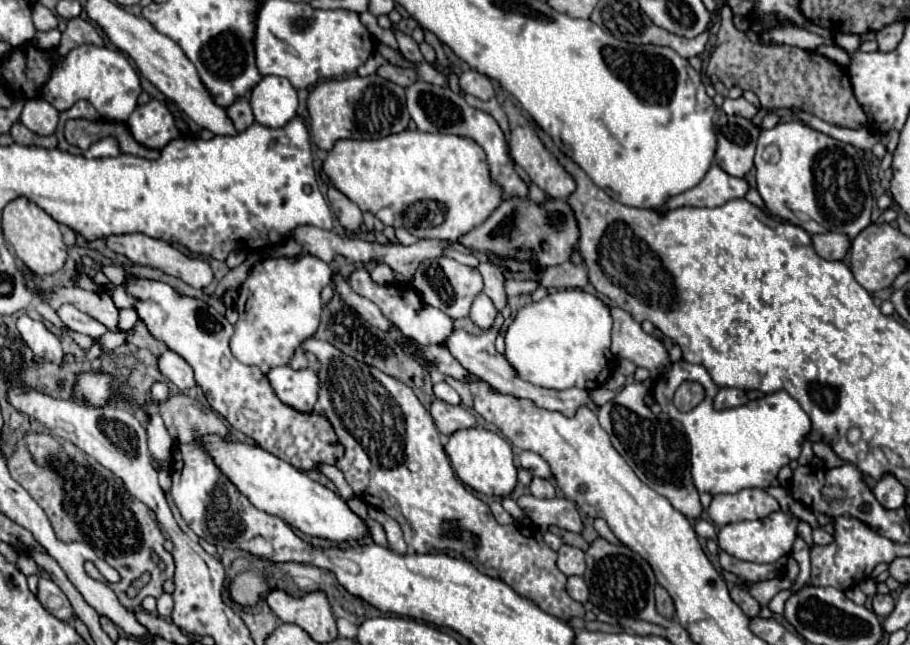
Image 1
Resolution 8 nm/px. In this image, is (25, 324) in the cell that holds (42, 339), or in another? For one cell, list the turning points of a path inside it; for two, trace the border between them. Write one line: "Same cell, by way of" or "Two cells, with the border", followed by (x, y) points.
Same cell, by way of (32, 332)

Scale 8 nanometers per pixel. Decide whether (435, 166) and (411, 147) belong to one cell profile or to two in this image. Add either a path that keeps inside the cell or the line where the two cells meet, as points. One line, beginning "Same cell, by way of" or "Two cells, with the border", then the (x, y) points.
Same cell, by way of (421, 161)

